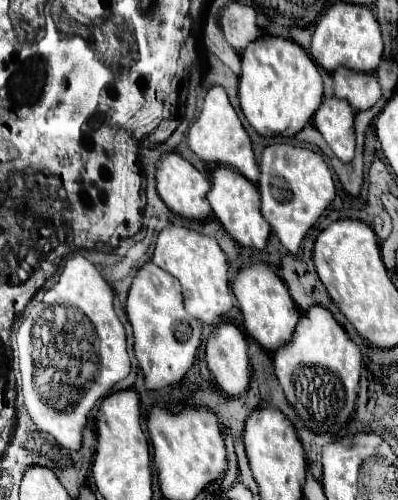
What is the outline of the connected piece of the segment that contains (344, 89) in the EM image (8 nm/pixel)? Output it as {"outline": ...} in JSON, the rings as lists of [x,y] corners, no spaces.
{"outline":[[[339,67],[333,73],[333,83],[335,97],[347,101],[355,111],[371,109],[371,105],[375,105],[375,101],[381,97],[381,87],[373,73],[359,73],[347,67]]]}

